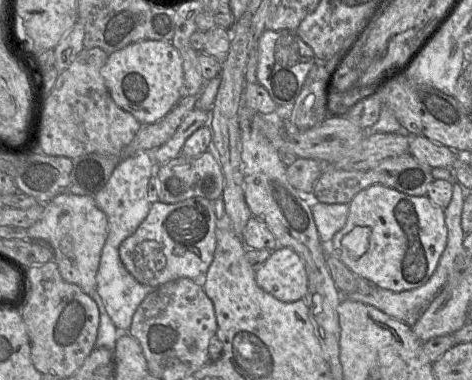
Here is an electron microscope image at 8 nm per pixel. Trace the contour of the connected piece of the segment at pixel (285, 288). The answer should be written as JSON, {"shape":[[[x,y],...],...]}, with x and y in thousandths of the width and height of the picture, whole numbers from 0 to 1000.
{"shape":[[[589,647],[542,711],[544,750],[597,795],[625,795],[653,771],[644,689],[617,653]]]}

